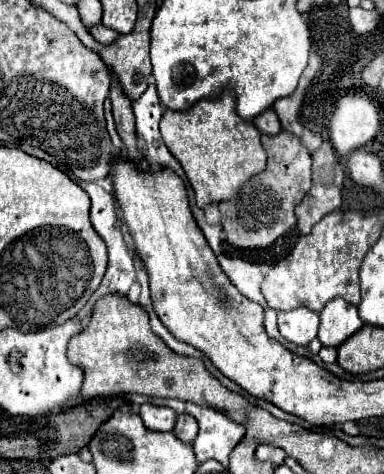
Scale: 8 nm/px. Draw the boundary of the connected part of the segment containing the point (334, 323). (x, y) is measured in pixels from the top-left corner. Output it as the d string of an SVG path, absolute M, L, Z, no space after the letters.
M331 299L321 311L317 339L327 347L337 347L347 337L351 337L361 325L363 323L357 315L355 305L349 305L345 299Z

